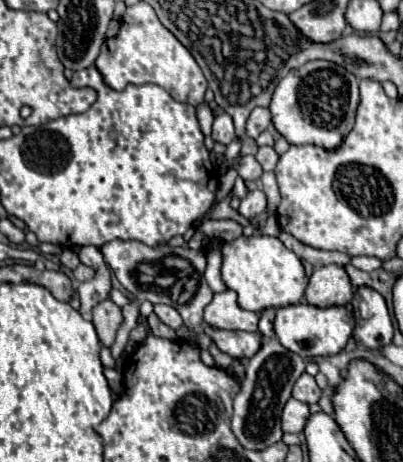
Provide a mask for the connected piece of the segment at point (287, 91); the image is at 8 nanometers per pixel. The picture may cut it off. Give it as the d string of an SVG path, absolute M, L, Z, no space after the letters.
M309 61L291 71L277 85L271 99L275 129L293 145L313 143L325 149L341 145L345 131L353 129L355 111L359 105L359 81L345 67L329 61Z

